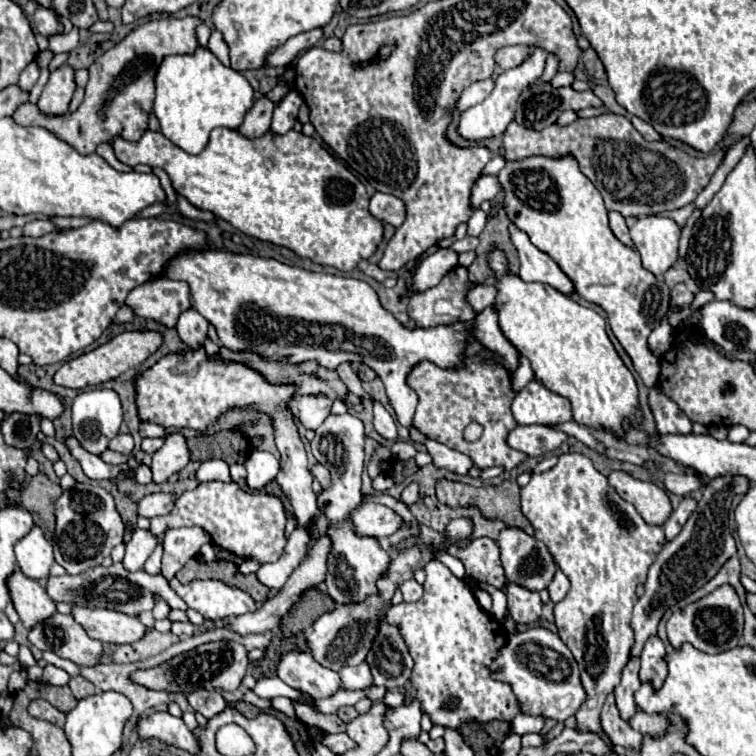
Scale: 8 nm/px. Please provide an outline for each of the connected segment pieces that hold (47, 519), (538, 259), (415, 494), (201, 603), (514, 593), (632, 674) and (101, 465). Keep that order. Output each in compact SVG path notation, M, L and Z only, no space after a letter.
M42 472L32 476L20 492L20 506L26 508L44 536L50 540L54 536L54 500L58 500L62 488L48 480Z
M512 222L508 226L510 240L514 248L518 250L520 258L520 278L524 282L544 282L550 284L552 288L560 290L562 294L574 292L572 280L558 268L558 264L544 252L540 252L528 238L526 232L516 228Z
M412 482L412 484L408 484L404 490L402 490L402 494L400 494L400 498L398 498L402 504L406 504L406 506L412 506L412 504L416 504L418 500L420 500L420 492L418 492L418 484L416 482Z
M172 578L170 582L172 582L172 588L176 590L176 594L188 604L188 608L200 612L206 620L224 620L230 616L240 616L240 614L256 610L256 602L252 600L250 594L230 588L220 580L192 580L190 584L180 584L178 578Z
M508 586L508 612L514 618L516 624L532 624L542 614L542 602L540 594L532 594L530 590L524 590L520 586Z
M630 658L630 662L626 664L624 672L622 672L622 680L616 686L614 694L616 694L616 706L620 710L622 720L630 720L640 708L634 702L634 692L640 688L640 680L638 680L638 670L640 670L640 662L638 658Z
M74 436L68 438L66 446L70 448L72 456L80 462L84 474L88 478L92 478L92 480L112 480L114 476L118 476L124 470L124 466L110 466L110 464L102 462L102 458L96 458L92 454L84 454L84 450L80 450L80 446L76 446L76 438Z

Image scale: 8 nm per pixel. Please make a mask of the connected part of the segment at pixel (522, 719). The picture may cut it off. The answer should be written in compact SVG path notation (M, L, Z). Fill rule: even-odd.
M518 714L511 722L511 731L520 736L527 733L539 733L545 724L545 718L542 716L529 716Z

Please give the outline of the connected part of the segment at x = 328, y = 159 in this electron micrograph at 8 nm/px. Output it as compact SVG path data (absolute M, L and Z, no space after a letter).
M216 128L210 134L210 144L196 156L190 156L172 144L164 134L150 130L146 130L138 142L124 142L122 138L116 138L112 148L116 158L128 166L148 164L152 168L162 168L170 176L174 190L188 198L196 208L220 216L252 238L290 248L302 258L338 268L340 272L350 272L360 260L368 260L384 236L384 224L368 212L368 192L364 184L328 150L324 150L318 140L296 130L290 130L284 136L266 132L260 138L248 140L236 130Z

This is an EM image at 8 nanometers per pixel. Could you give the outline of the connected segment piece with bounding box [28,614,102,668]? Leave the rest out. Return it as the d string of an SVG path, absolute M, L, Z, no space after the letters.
M54 614L28 632L28 640L40 650L52 650L76 666L96 666L102 656L102 642L92 640L86 630L66 614Z

